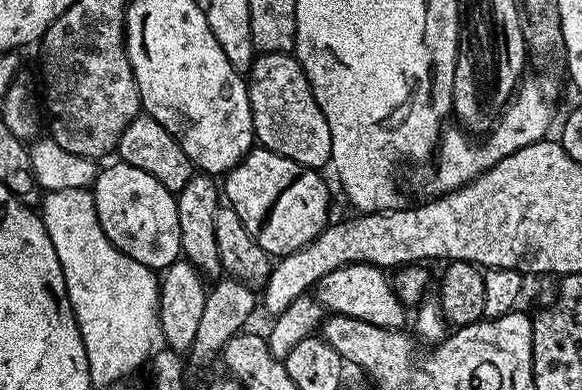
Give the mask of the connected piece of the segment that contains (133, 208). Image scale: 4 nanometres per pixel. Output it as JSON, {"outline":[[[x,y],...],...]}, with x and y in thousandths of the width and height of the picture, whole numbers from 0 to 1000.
{"outline":[[[206,408],[196,415],[196,423],[187,423],[182,433],[179,426],[168,441],[156,477],[163,541],[170,551],[170,582],[177,582],[177,603],[184,603],[184,613],[191,613],[191,623],[204,633],[211,654],[225,654],[232,674],[246,674],[254,690],[280,695],[313,656],[302,503],[287,490],[287,479],[280,479],[266,449],[253,449],[253,438],[239,438],[239,428],[225,428]]]}

